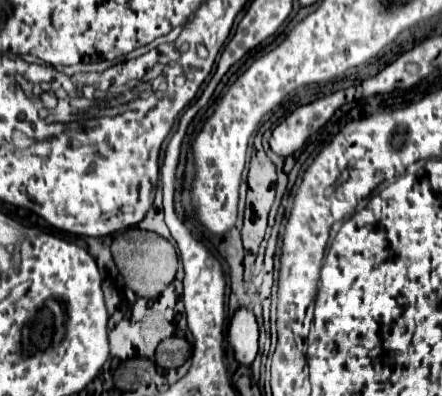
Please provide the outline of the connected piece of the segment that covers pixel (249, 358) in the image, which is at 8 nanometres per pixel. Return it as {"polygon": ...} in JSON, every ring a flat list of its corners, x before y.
{"polygon":[[238,309,228,327,228,341,234,351,234,359,242,367,250,367,258,353,258,323,250,309]]}

